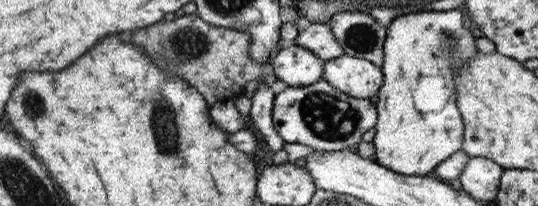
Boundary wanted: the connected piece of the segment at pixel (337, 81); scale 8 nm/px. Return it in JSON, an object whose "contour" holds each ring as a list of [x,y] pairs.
{"contour":[[[350,55],[326,62],[322,78],[340,92],[357,99],[368,99],[379,94],[384,81],[381,67],[368,59]]]}

